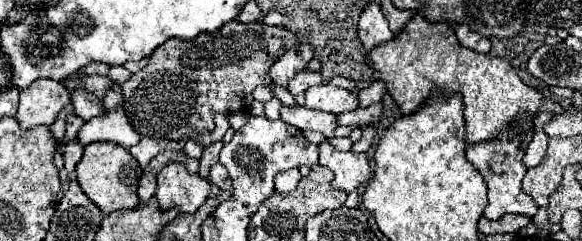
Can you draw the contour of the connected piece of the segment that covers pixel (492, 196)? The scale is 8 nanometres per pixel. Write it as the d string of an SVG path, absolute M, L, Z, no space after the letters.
M516 124L514 128L502 128L502 134L498 138L484 140L478 144L466 144L466 158L476 166L476 170L488 184L488 206L484 210L484 216L488 220L498 220L504 214L524 214L532 218L538 210L534 200L522 192L522 178L528 170L522 162L524 156L524 150L520 148L522 134L524 130Z

